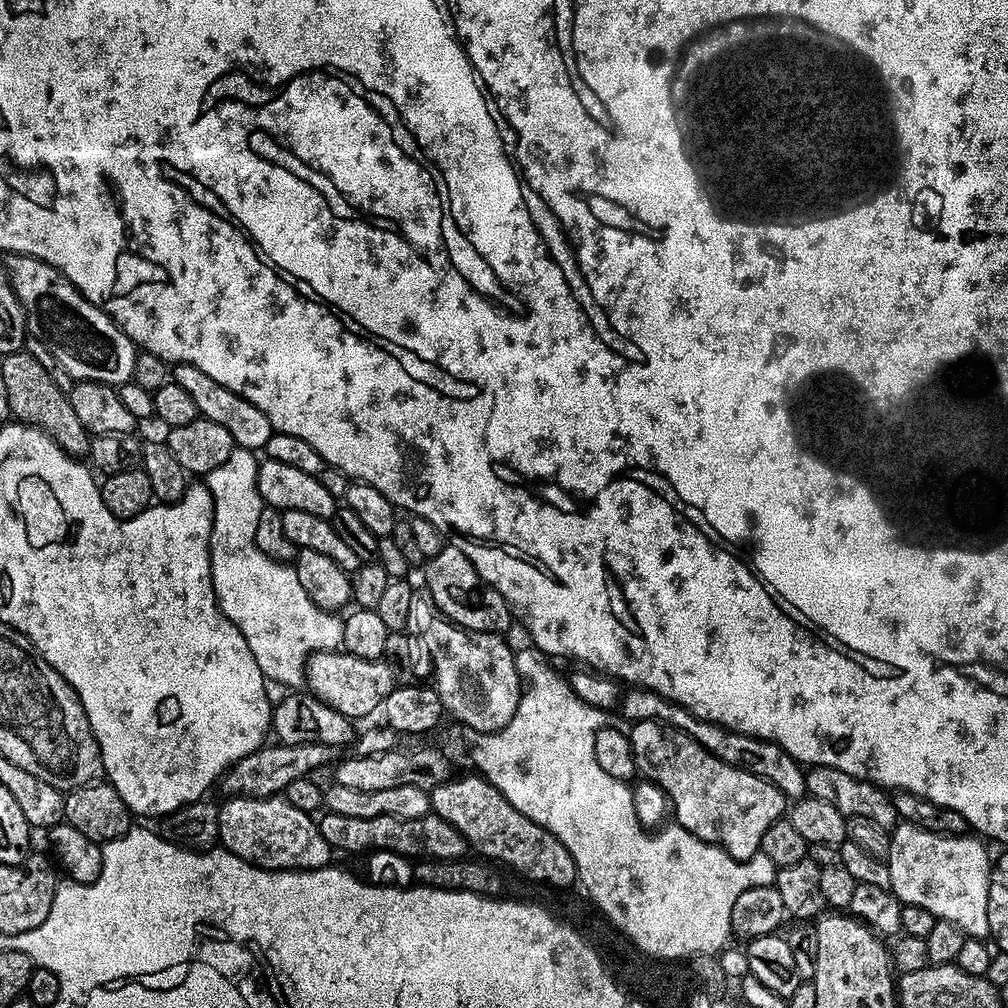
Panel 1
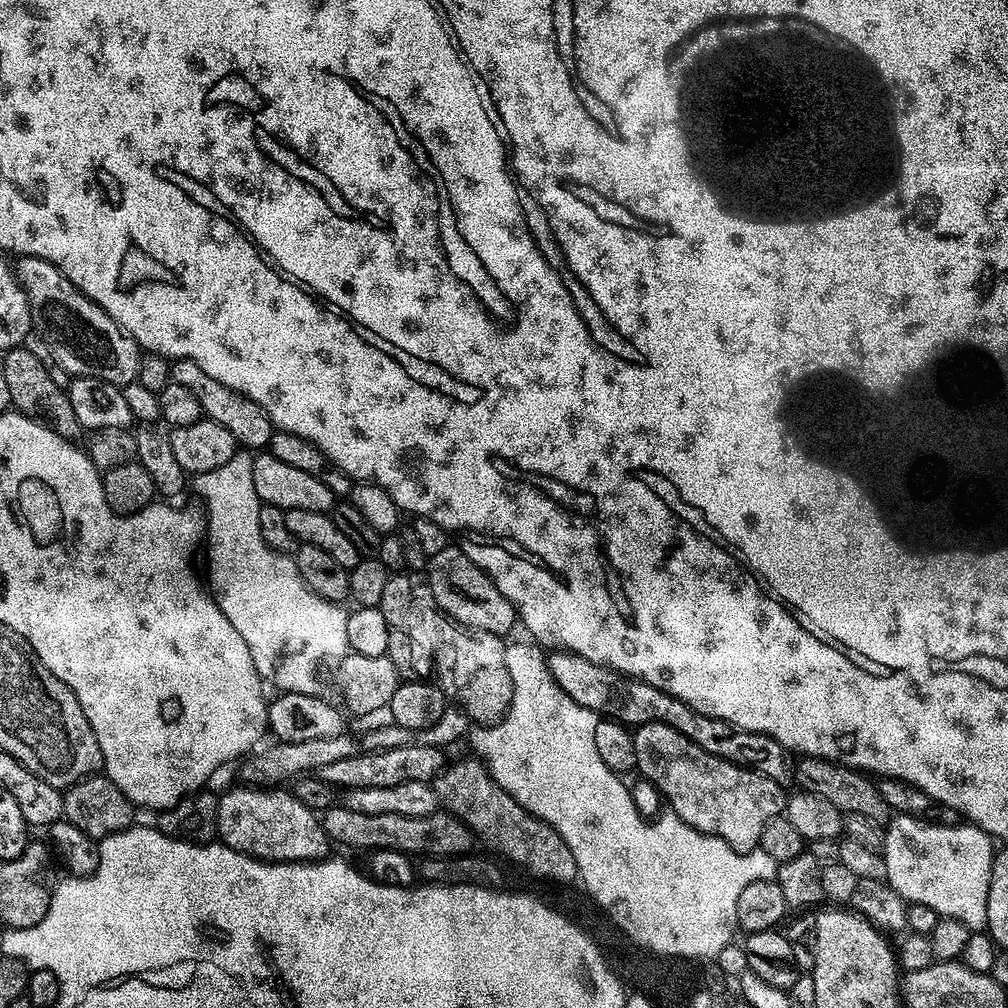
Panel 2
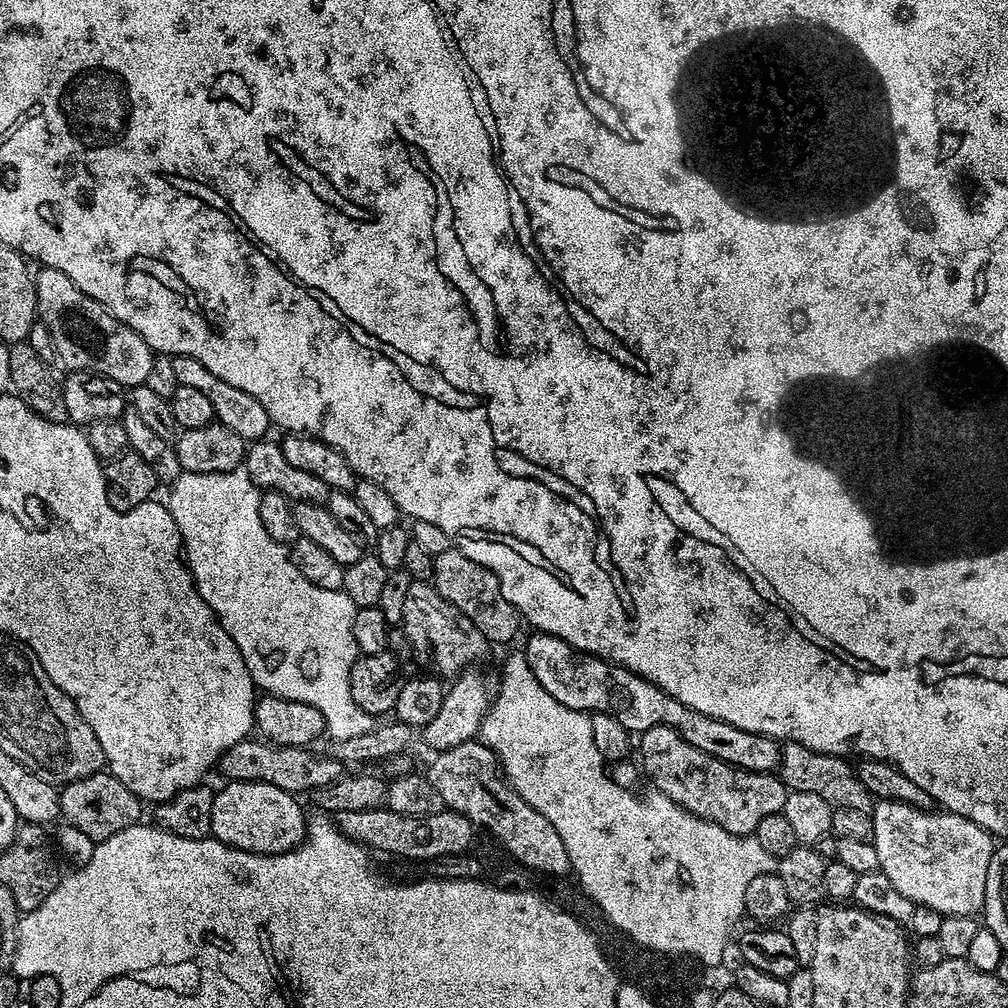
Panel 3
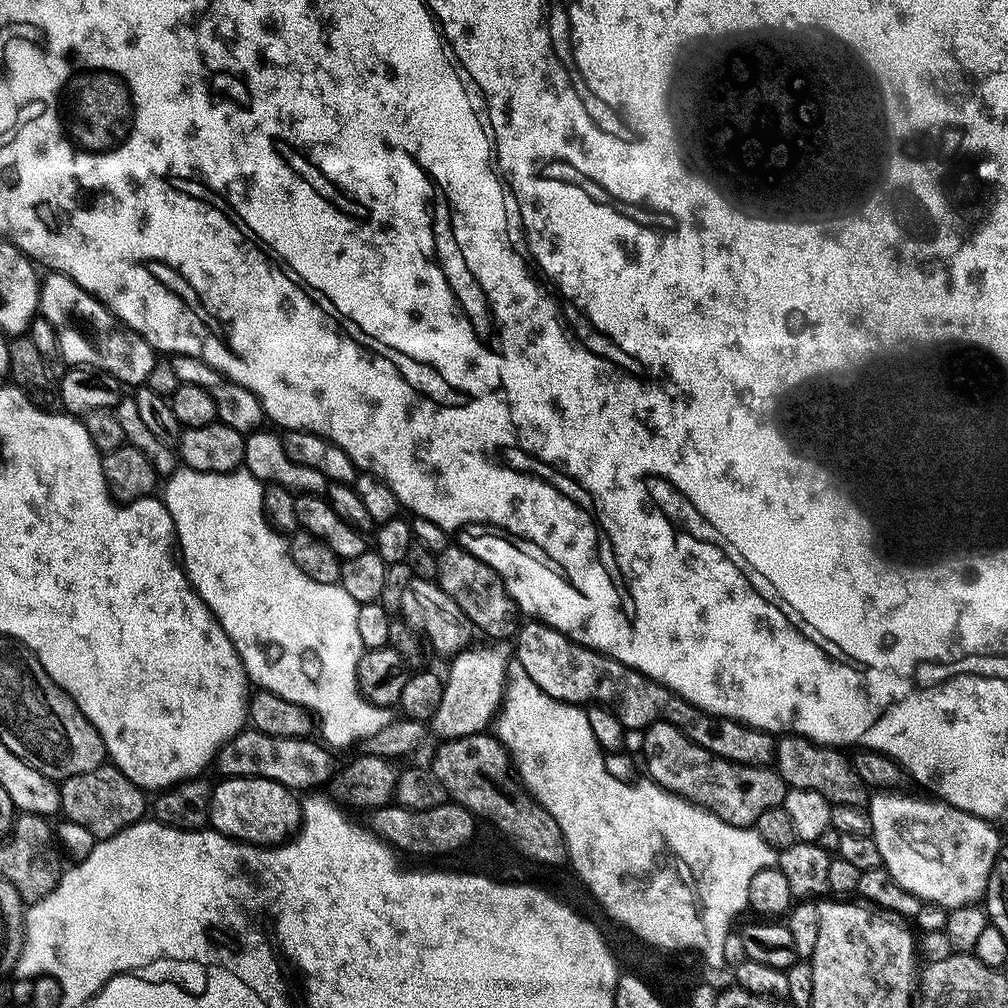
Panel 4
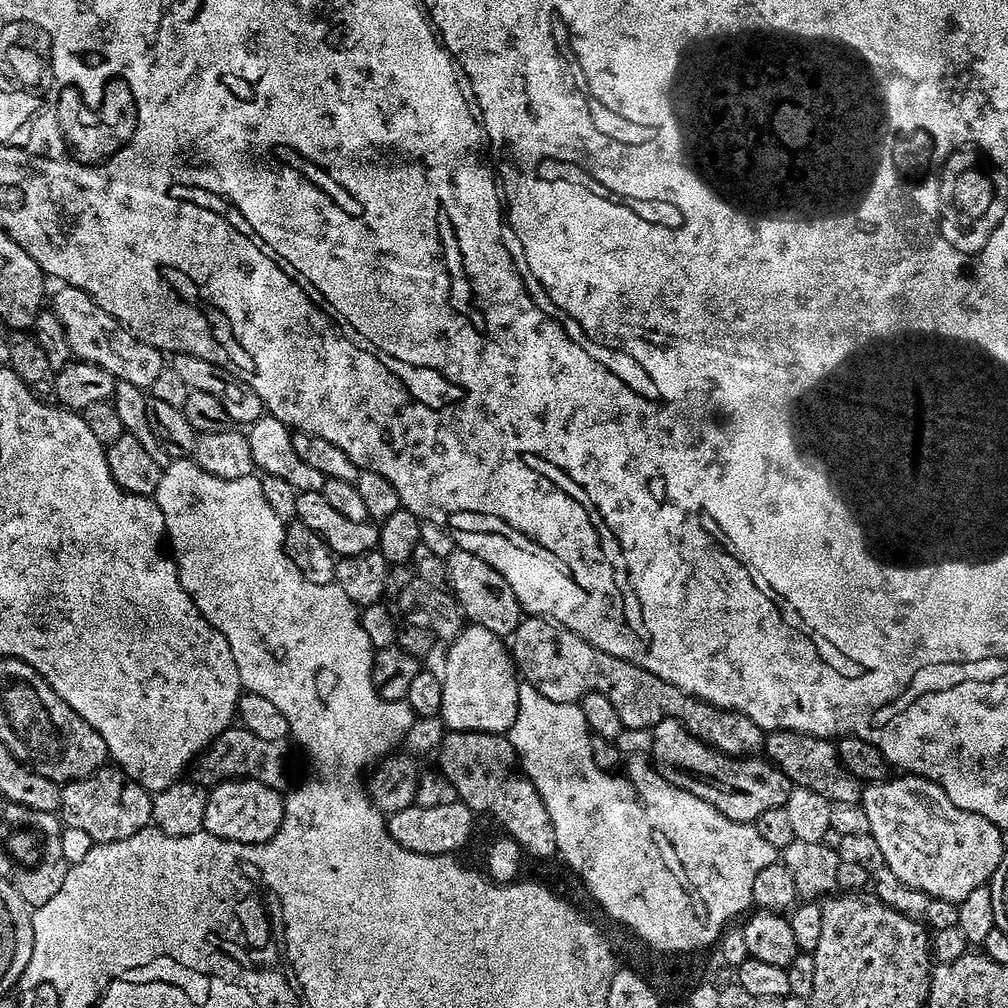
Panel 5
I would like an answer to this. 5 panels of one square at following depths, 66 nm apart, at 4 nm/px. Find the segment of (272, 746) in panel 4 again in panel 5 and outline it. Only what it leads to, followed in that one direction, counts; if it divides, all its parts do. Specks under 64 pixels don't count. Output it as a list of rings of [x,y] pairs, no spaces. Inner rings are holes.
[[[229,726],[196,757],[190,768],[190,778],[209,790],[221,780],[241,778],[257,780],[277,790],[283,789],[284,767],[288,764],[288,752],[284,746],[279,740],[258,738],[258,734],[250,734],[250,730],[243,726]]]

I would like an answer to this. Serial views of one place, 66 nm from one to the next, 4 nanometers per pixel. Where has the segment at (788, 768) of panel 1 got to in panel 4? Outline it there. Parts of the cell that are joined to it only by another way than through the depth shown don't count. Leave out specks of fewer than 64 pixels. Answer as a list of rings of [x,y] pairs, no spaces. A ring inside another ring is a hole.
[[[524,623],[519,625],[514,637],[515,663],[520,664],[522,670],[526,670],[530,682],[550,694],[550,698],[581,706],[602,704],[609,708],[618,718],[618,722],[622,722],[628,730],[643,730],[651,724],[672,724],[679,732],[686,734],[690,742],[702,746],[702,750],[710,750],[710,754],[726,758],[735,764],[768,766],[773,763],[776,754],[773,733],[751,728],[740,720],[703,712],[698,706],[677,696],[671,688],[643,676],[637,668],[631,668],[605,656],[603,652],[582,646],[548,624]]]

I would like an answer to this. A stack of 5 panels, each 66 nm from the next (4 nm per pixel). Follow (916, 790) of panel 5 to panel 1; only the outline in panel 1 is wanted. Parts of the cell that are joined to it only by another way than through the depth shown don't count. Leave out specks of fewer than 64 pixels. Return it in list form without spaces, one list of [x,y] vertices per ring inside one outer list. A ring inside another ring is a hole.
[[[897,823],[890,832],[886,861],[890,870],[892,893],[898,897],[901,904],[923,906],[925,910],[930,910],[930,914],[934,914],[937,920],[954,922],[954,926],[963,930],[965,937],[987,937],[990,933],[988,899],[990,898],[993,861],[990,856],[988,860],[988,852],[984,849],[983,843],[985,844],[983,839],[972,834],[943,836],[922,830],[913,824]]]

